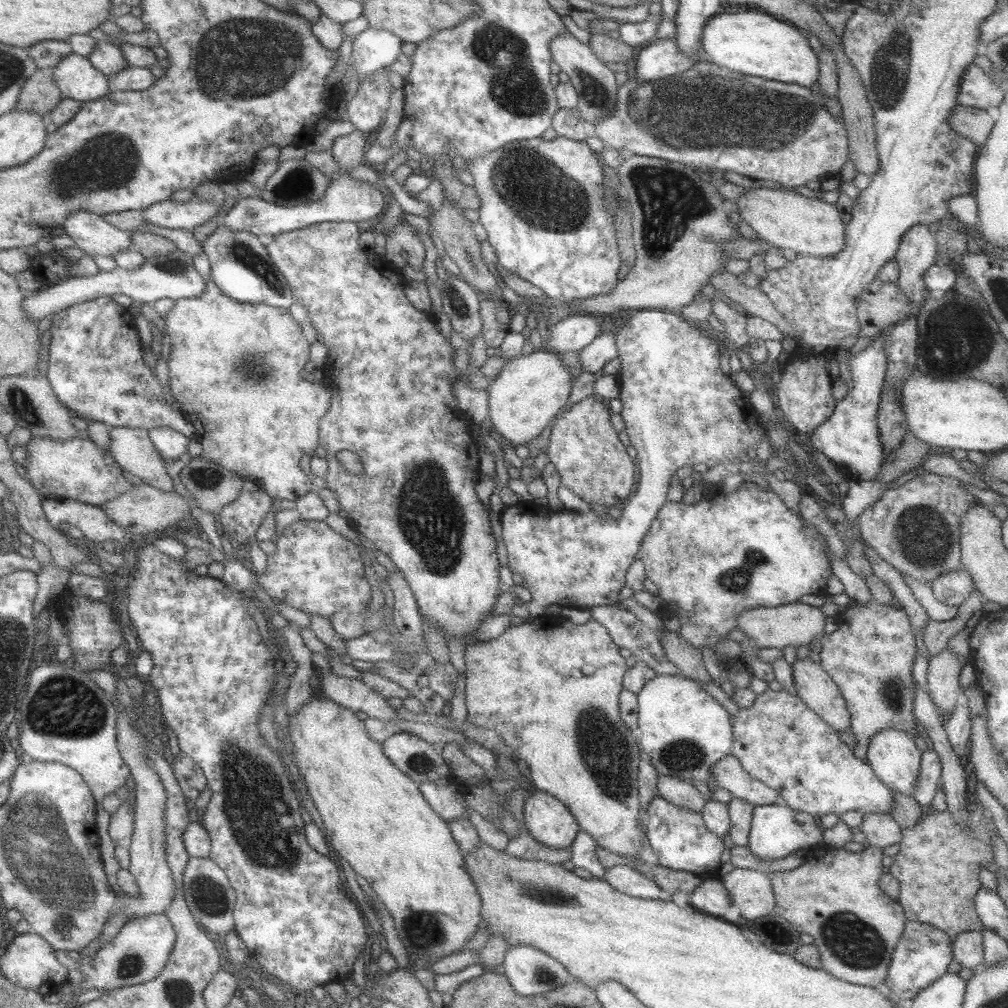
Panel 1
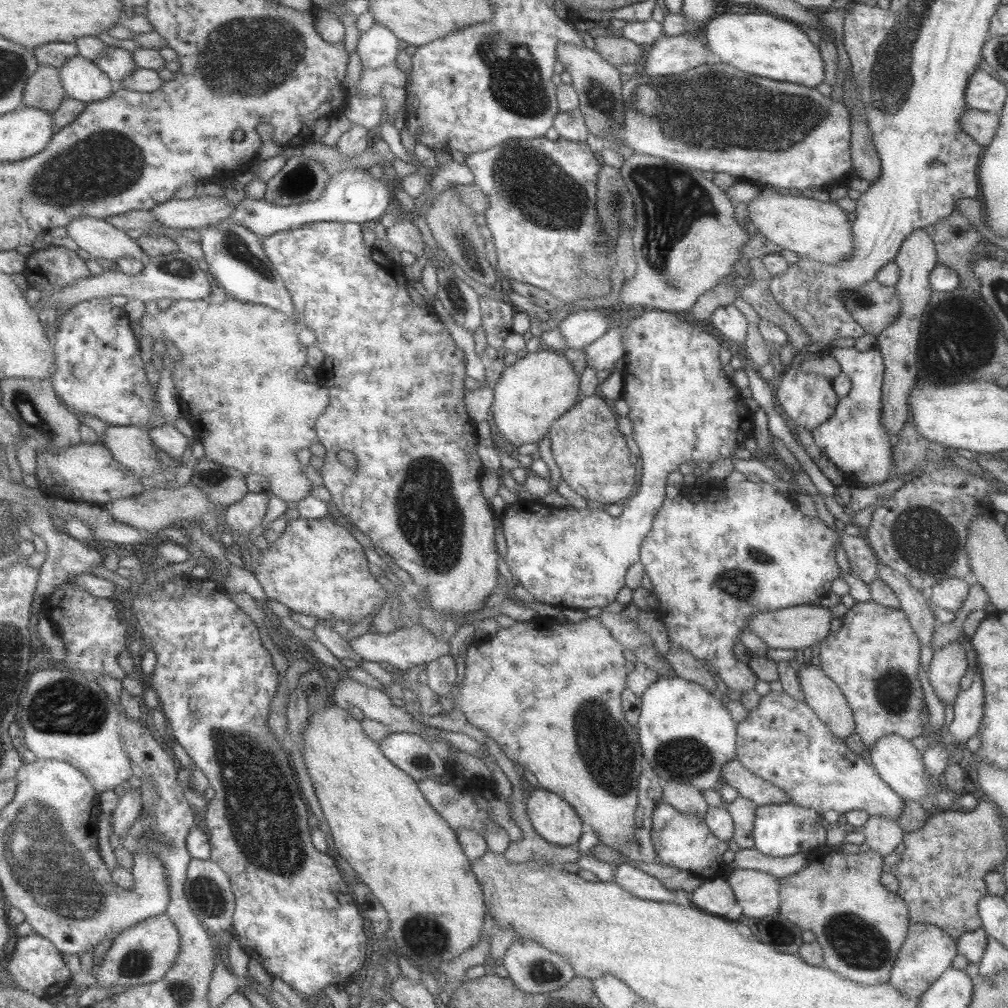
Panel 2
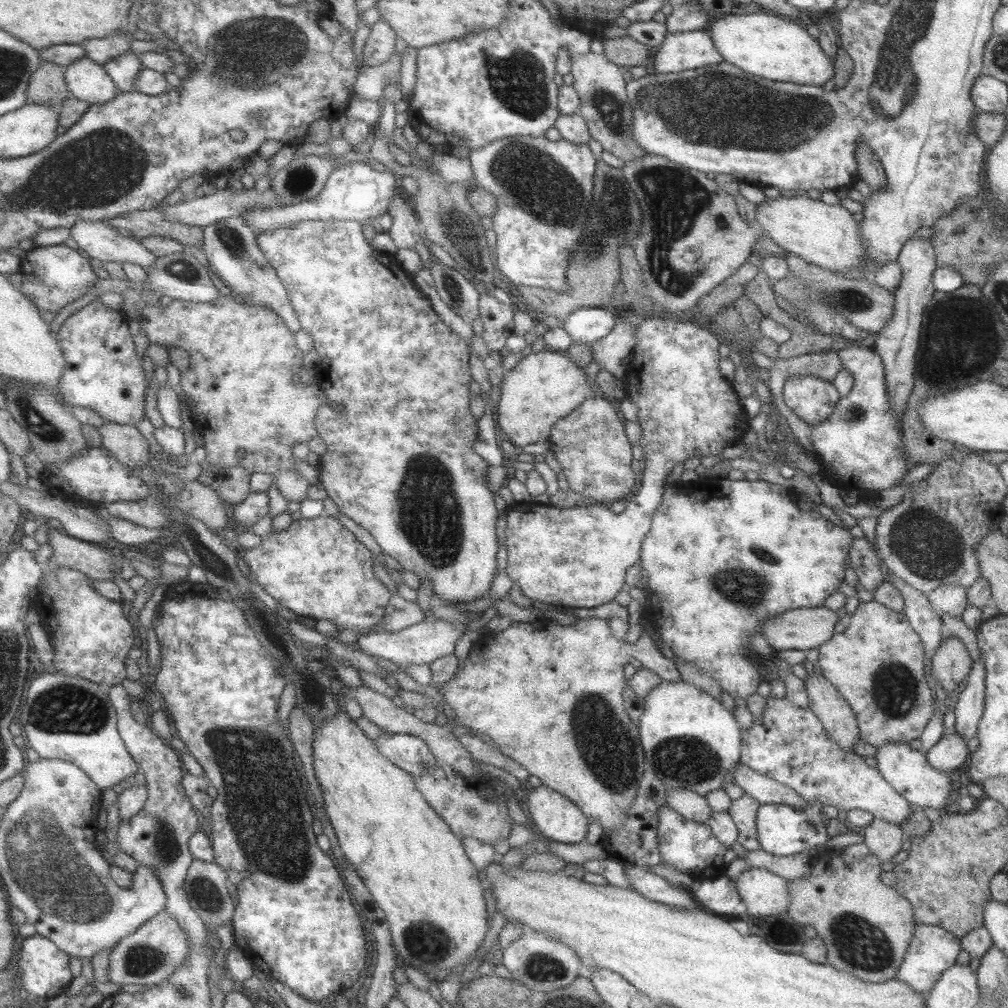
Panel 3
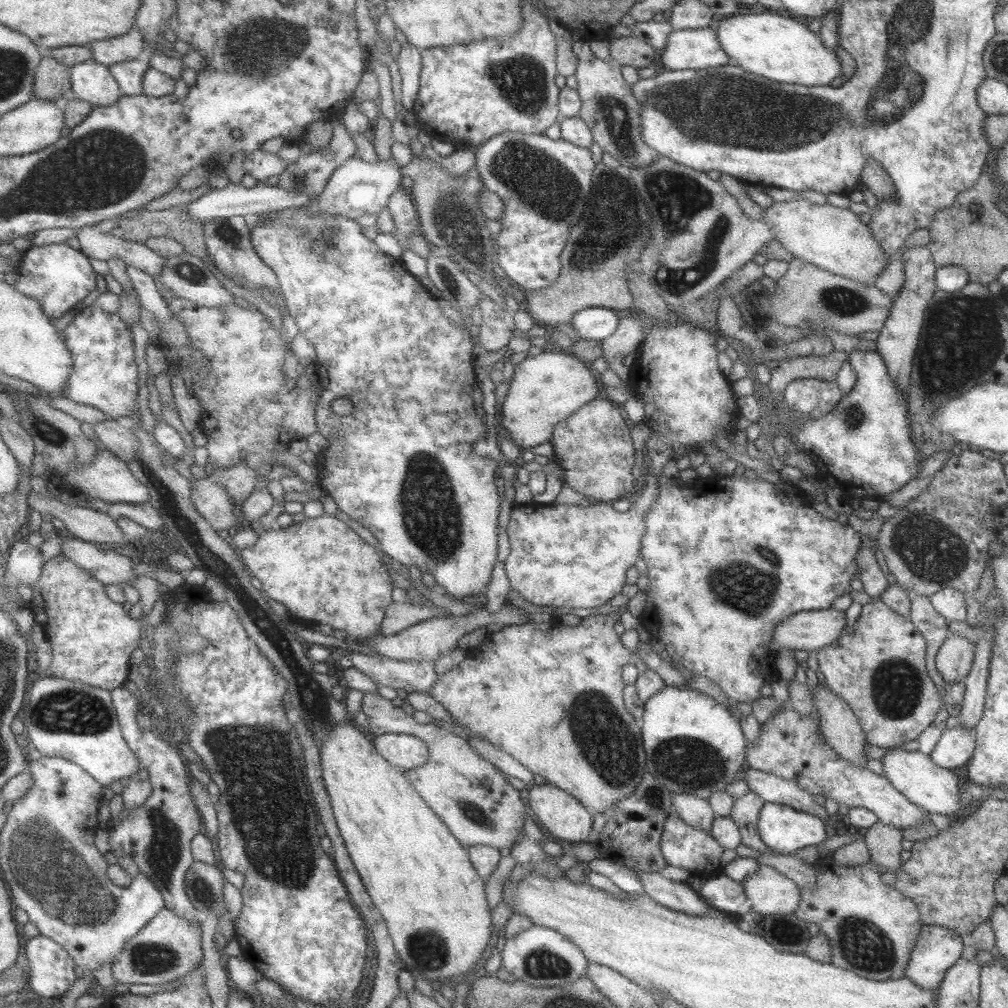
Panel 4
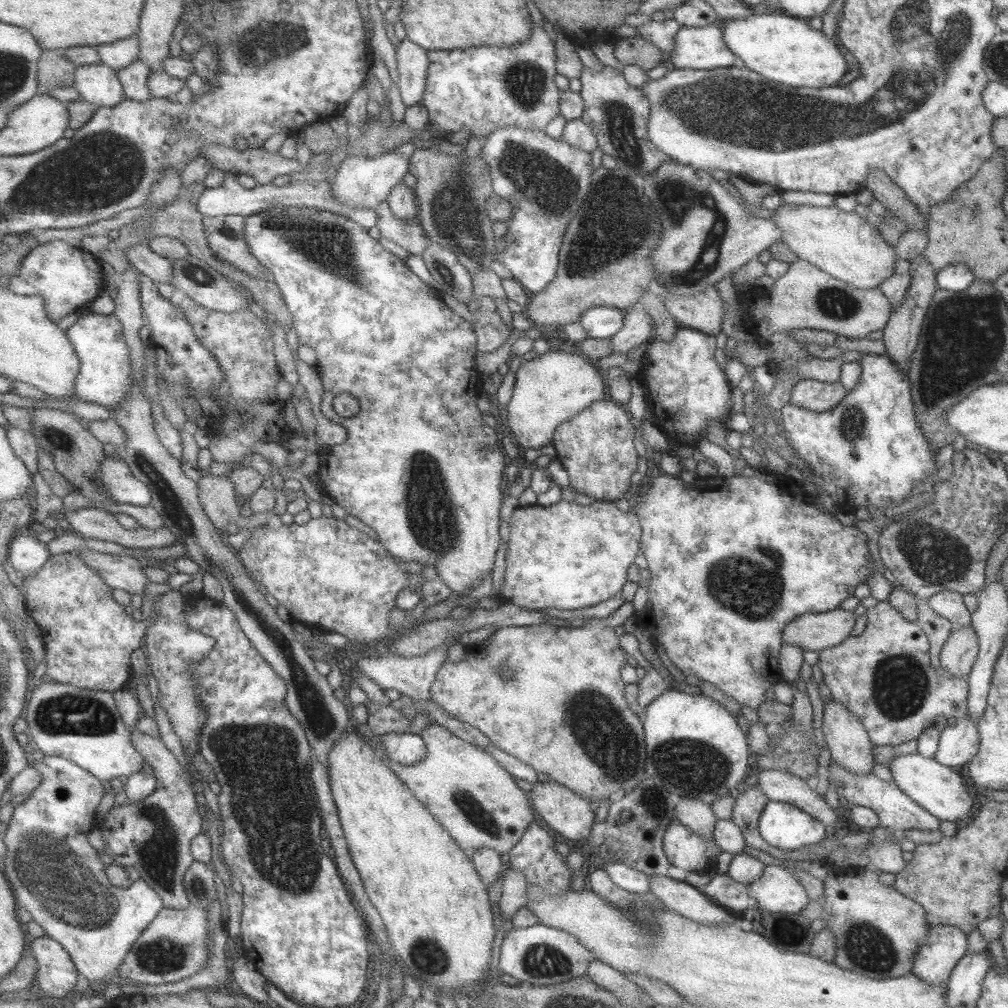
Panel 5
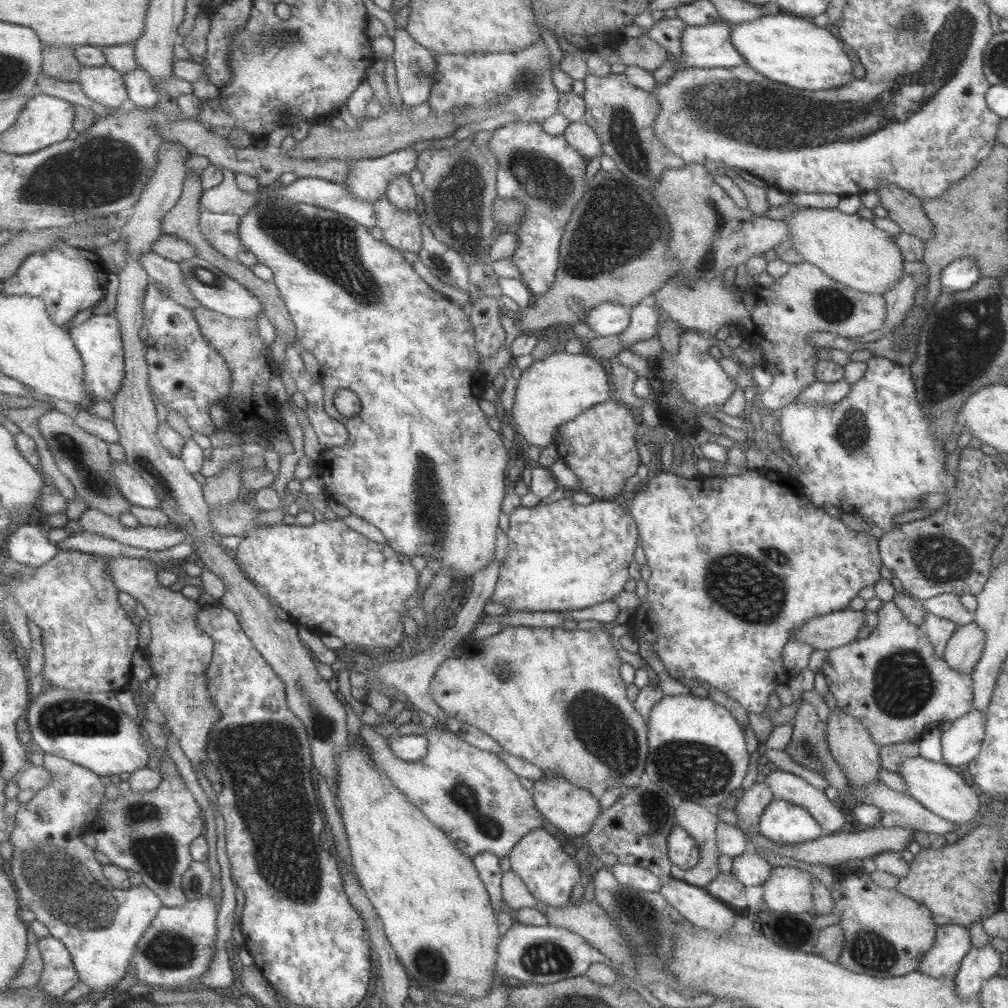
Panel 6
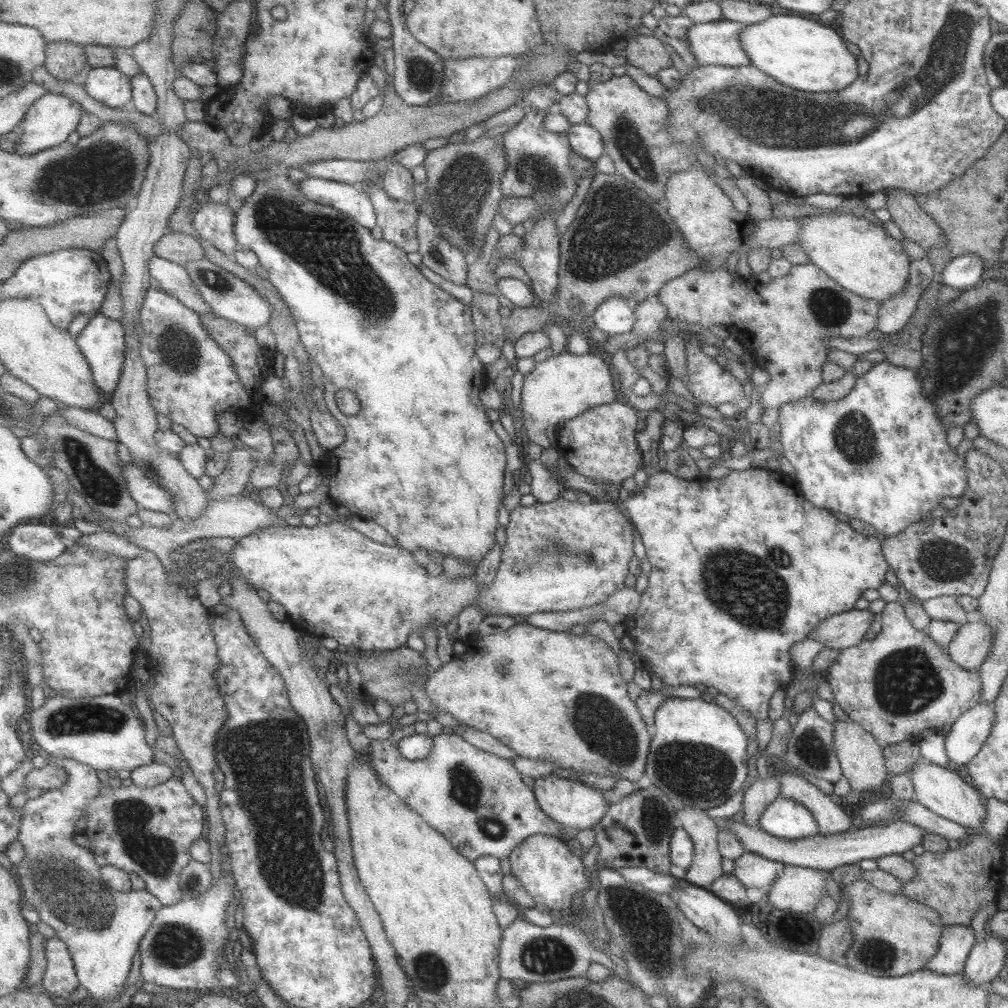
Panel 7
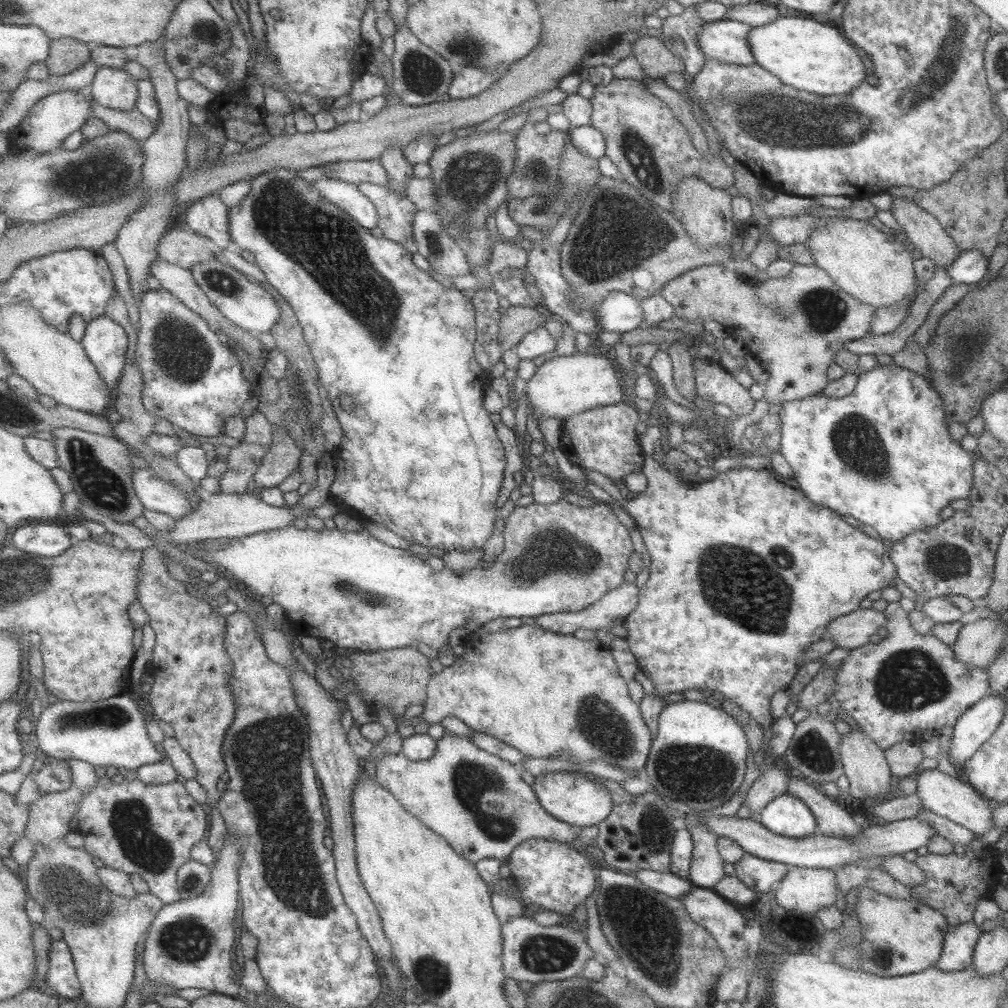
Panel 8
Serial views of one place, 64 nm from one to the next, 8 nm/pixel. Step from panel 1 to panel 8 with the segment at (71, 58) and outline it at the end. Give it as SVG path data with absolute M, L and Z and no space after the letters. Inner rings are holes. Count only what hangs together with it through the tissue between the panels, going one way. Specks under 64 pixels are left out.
M100 67L88 92L107 108L133 110L140 95L139 79L124 68Z

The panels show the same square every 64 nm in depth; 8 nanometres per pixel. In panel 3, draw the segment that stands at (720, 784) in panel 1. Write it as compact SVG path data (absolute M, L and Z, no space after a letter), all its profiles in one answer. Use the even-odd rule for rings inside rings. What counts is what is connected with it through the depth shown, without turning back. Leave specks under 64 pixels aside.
M741 763L734 767L729 784L740 786L743 794L755 797L759 804L787 804L795 808L805 808L808 805L801 795L797 795L789 787L765 775L758 774Z

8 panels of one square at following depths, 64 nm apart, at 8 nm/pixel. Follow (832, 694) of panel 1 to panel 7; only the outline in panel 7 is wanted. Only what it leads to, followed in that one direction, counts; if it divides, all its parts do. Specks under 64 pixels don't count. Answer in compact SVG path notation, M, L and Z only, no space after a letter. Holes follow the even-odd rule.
M835 720L833 724L833 749L840 763L842 775L848 780L850 790L855 790L855 792L884 790L887 785L888 773L885 769L882 749L878 746L877 741L869 735L869 732L851 720L844 722Z

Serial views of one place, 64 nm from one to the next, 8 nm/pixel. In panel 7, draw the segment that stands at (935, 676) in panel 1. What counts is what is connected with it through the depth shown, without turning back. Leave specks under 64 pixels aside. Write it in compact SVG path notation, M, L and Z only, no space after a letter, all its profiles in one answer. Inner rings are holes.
M983 621L965 622L959 626L953 640L949 641L947 655L962 669L977 671L991 650L991 640L991 626Z

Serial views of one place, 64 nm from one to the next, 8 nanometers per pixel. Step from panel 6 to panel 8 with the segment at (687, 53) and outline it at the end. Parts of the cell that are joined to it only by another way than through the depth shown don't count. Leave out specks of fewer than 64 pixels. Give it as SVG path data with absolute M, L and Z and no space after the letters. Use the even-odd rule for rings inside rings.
M730 19L704 23L697 32L697 47L707 59L719 62L749 66L755 63L749 43L747 43L748 24Z

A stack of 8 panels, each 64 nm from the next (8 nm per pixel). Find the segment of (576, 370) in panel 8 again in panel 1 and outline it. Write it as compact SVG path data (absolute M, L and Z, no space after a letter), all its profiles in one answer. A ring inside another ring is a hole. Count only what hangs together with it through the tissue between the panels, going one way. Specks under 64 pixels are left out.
M543 350L513 358L487 388L487 416L495 431L516 446L539 438L569 402L574 379L561 358L560 354Z

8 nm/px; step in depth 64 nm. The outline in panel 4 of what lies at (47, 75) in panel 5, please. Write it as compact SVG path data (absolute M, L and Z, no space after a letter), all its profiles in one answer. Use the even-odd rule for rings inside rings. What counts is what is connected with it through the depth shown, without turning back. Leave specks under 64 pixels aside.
M45 54L36 74L33 99L55 101L71 90L71 67Z

